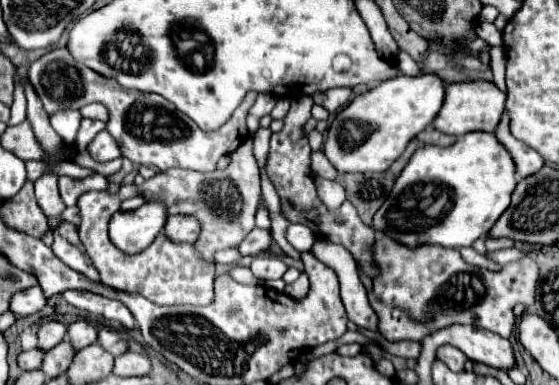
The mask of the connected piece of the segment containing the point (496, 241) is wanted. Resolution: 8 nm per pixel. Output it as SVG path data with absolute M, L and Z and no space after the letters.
M489 234L485 236L485 244L487 244L487 250L499 250L499 248L509 248L515 244L515 240L511 238L491 238Z

